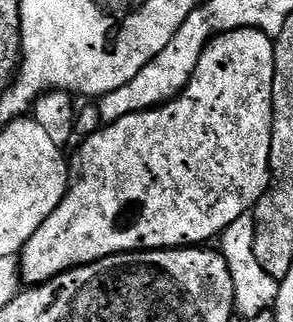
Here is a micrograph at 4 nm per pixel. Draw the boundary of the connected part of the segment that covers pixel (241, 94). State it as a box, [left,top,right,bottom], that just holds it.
[17,28,275,286]

